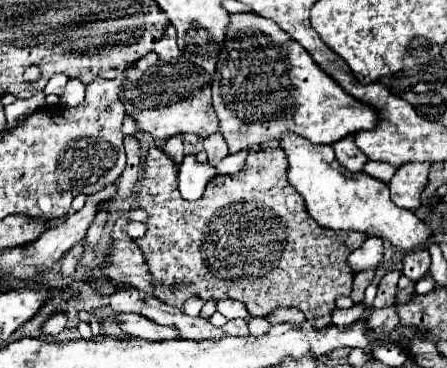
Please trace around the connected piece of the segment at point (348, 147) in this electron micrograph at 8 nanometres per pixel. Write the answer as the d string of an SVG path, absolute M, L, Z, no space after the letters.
M347 135L341 141L333 143L333 149L335 149L337 161L341 165L345 165L347 171L351 171L351 173L363 171L363 165L367 163L367 157L365 157L365 153L361 153L361 149L357 149L353 135Z

